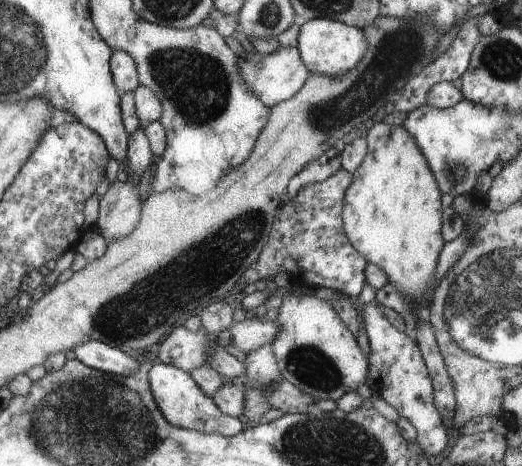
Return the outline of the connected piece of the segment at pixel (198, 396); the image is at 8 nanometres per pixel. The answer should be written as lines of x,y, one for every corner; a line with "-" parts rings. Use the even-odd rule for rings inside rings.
156,362
149,369
148,378
157,406
173,426
205,434
217,433
224,437
235,436
245,430
239,417
223,414
215,401
199,388
197,382
187,371
173,365

